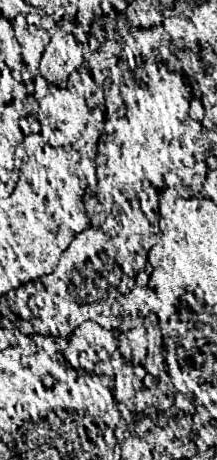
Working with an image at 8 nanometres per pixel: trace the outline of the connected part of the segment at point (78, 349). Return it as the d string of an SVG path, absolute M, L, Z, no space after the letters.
M81 322L63 350L65 364L75 370L89 370L101 360L109 360L115 350L115 338L109 330L101 328L97 322Z

